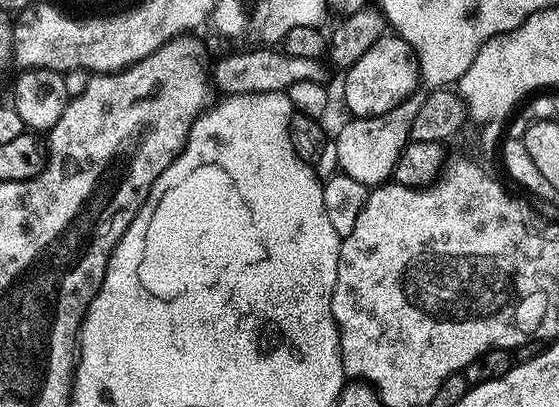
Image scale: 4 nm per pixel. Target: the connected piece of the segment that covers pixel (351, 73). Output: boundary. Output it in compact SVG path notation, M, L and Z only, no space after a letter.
M386 33L358 61L347 68L348 76L344 79L344 103L348 106L348 115L365 119L378 117L382 113L390 113L400 103L409 102L413 98L416 86L421 86L420 65L418 57L410 44L395 33Z

